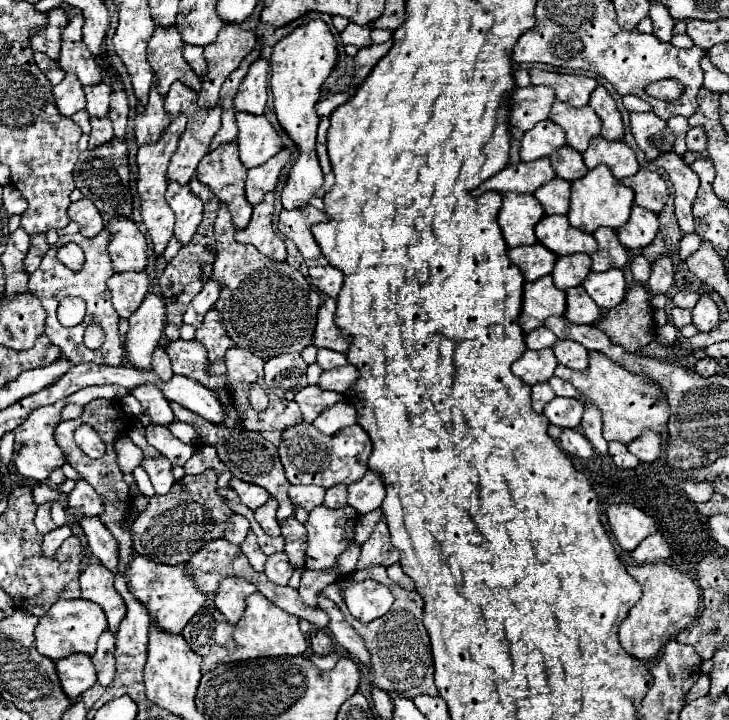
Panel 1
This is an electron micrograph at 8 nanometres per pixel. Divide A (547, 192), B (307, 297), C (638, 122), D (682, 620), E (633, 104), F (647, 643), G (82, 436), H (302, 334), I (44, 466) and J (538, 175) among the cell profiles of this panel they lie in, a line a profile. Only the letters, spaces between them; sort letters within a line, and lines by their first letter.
A
B H
C
D F
E
G
I
J

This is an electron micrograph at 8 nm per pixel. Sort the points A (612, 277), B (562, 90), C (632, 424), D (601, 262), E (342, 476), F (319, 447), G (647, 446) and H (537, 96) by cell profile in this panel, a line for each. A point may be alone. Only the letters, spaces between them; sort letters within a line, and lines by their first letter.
A
B
C
D
E F
G
H

